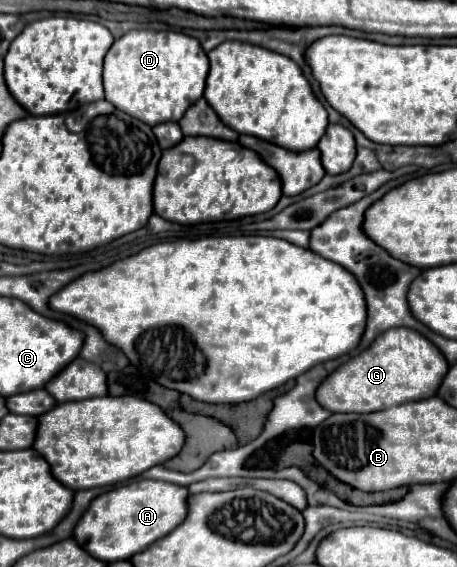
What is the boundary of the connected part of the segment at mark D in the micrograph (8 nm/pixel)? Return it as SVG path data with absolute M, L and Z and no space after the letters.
M131 30L113 42L105 56L105 100L149 126L179 122L189 104L203 96L209 60L201 44L179 32Z

